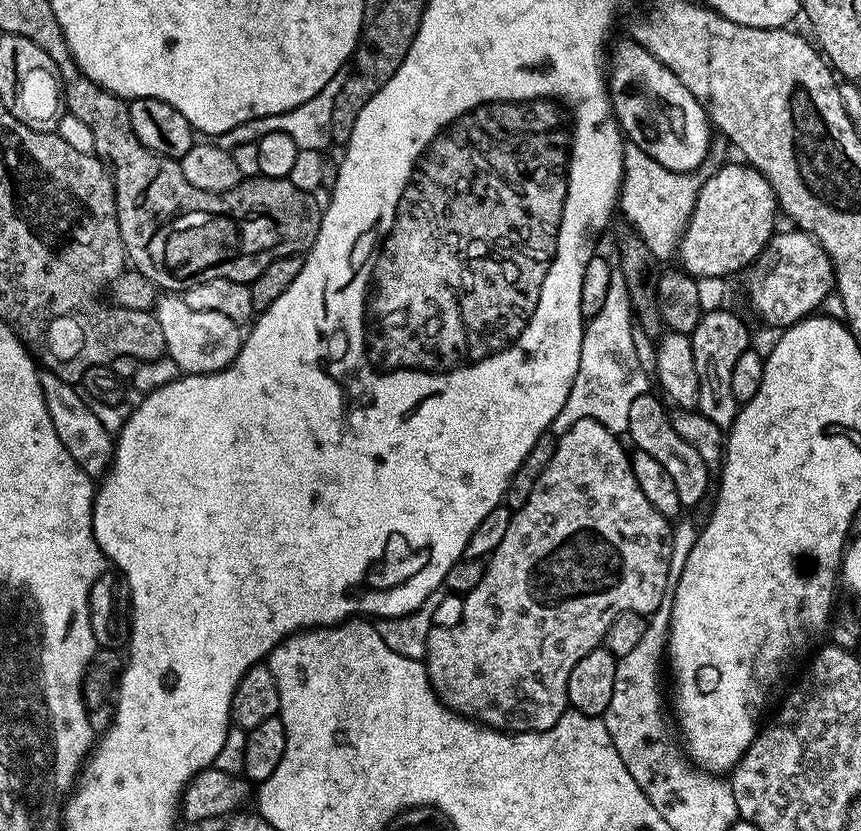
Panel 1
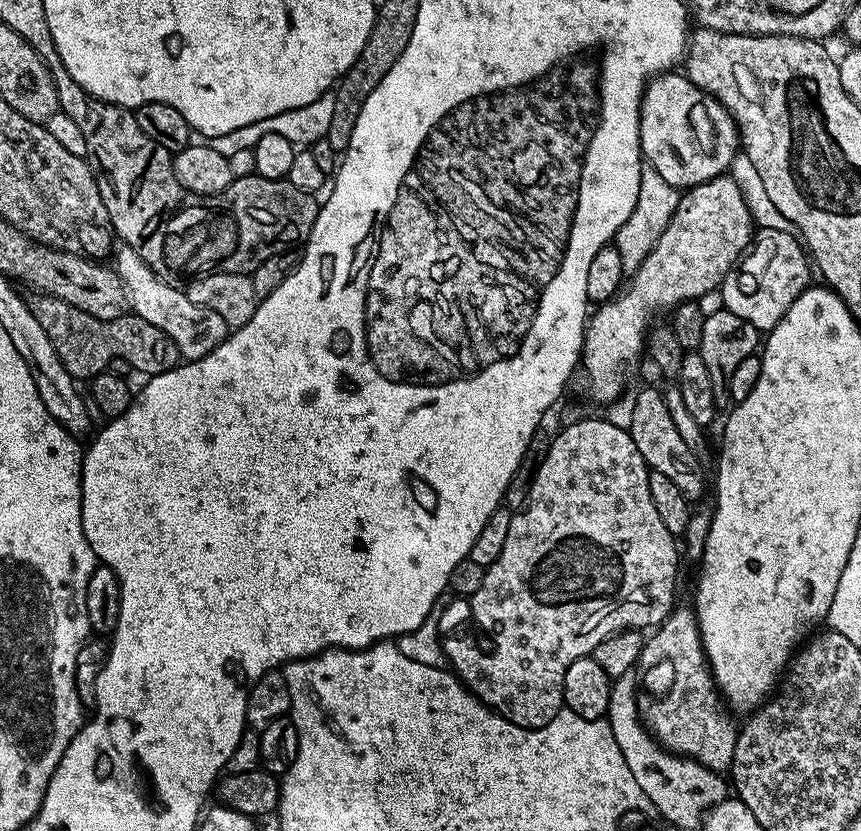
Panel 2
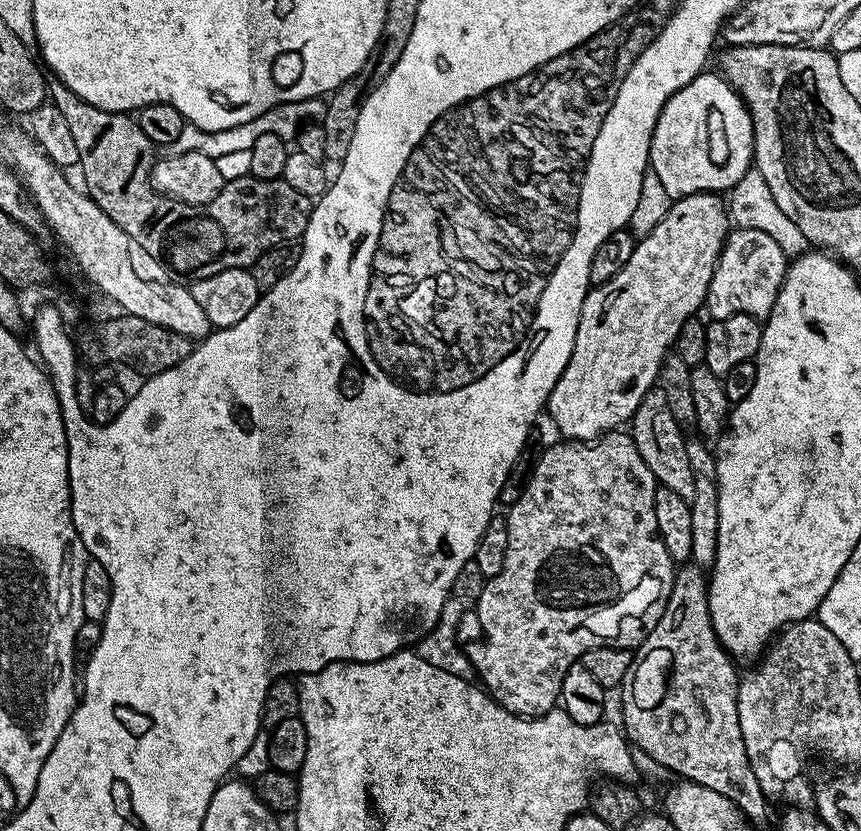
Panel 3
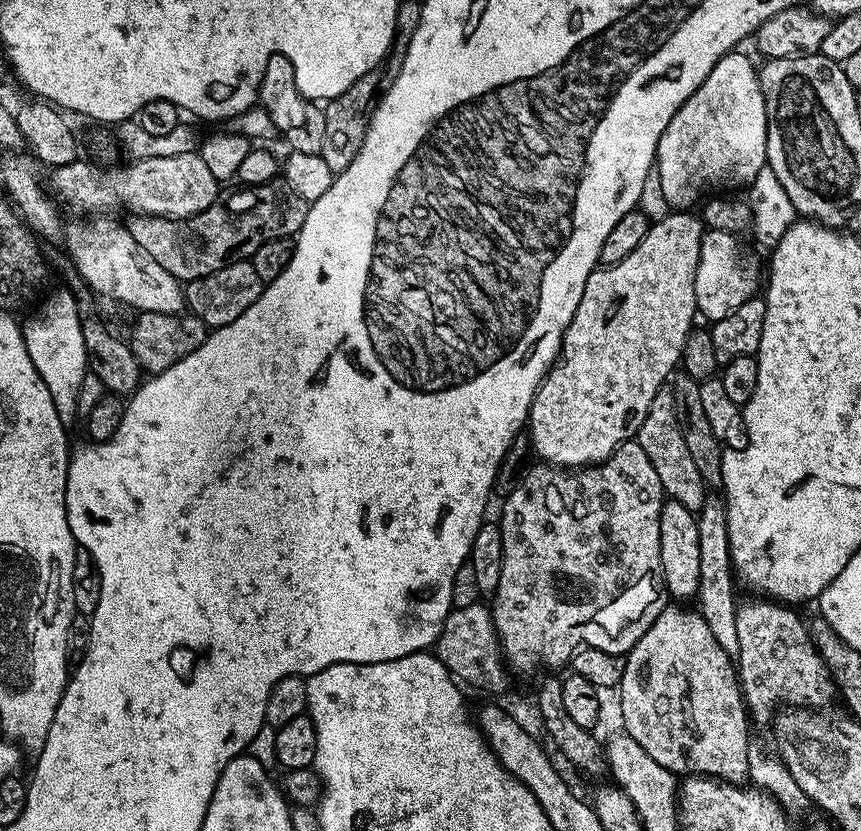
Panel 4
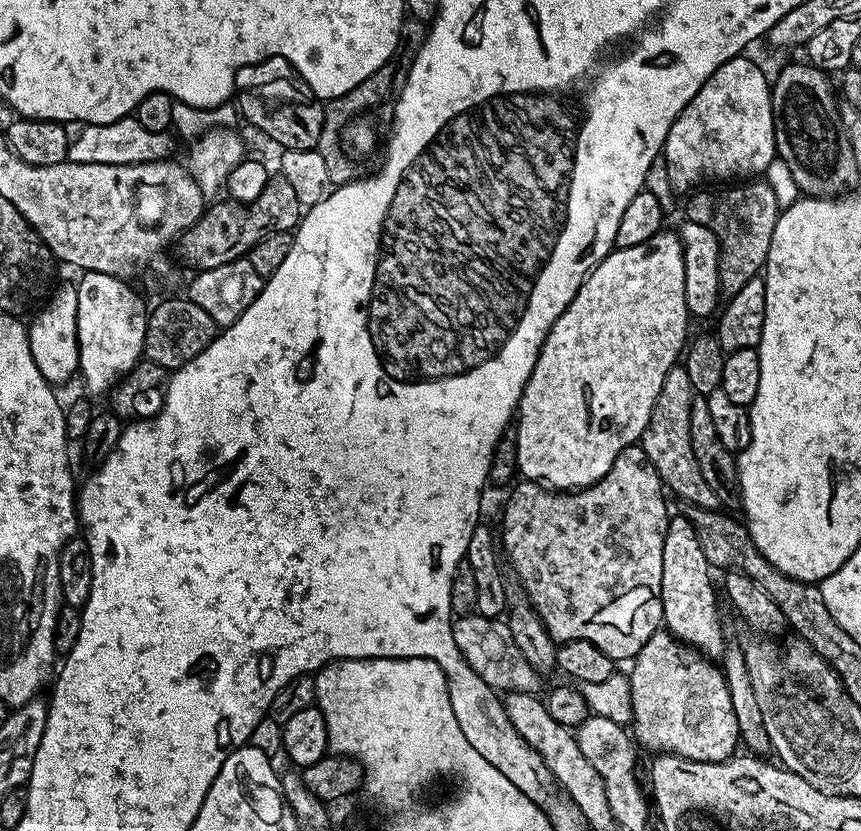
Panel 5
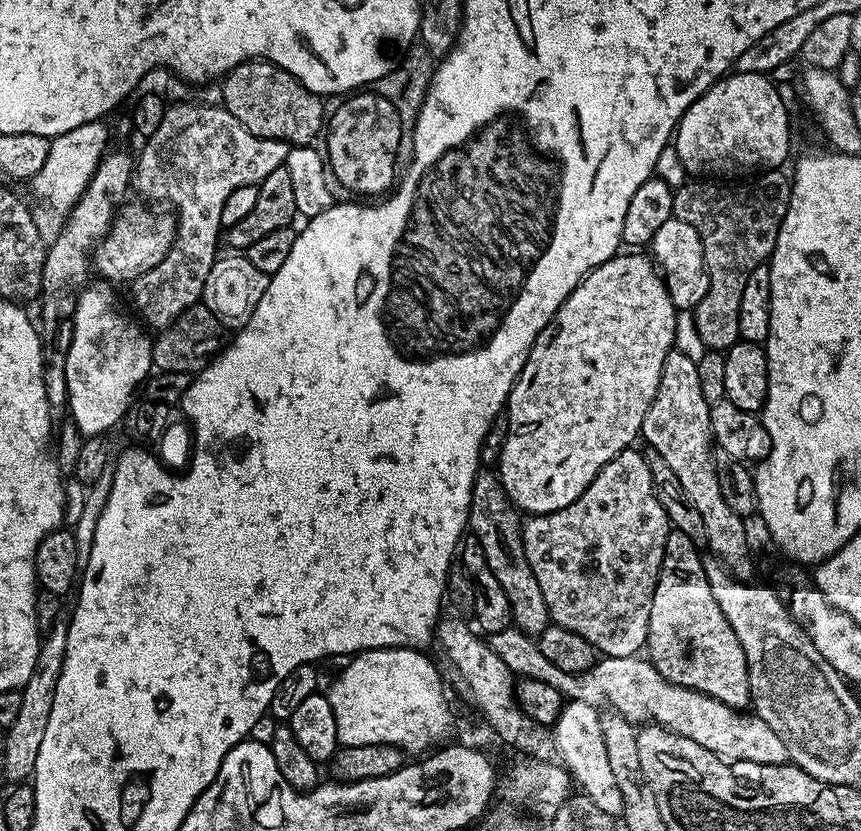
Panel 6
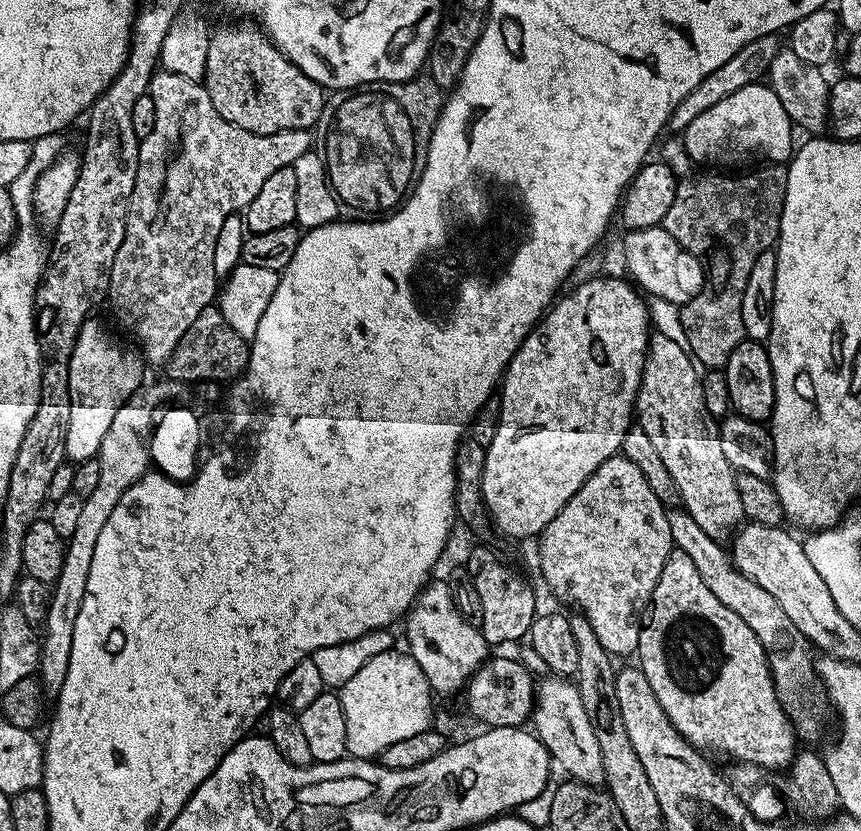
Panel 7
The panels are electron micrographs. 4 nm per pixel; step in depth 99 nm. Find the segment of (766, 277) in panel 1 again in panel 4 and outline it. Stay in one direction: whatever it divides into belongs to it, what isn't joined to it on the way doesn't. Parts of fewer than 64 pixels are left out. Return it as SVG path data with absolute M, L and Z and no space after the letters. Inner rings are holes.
M708 228L702 238L702 250L698 256L698 270L694 278L696 309L702 310L710 321L734 314L742 302L757 295L762 288L762 264L752 252L740 245L741 237L721 229ZM760 288L760 289L759 289Z

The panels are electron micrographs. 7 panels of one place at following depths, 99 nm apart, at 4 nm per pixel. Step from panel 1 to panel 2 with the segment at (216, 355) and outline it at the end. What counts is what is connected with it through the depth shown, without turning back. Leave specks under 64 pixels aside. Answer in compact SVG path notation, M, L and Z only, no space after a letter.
M117 247L114 271L124 281L124 292L127 295L129 309L152 326L158 326L167 337L174 342L175 348L185 361L201 360L210 350L214 350L230 335L230 329L222 317L214 314L214 310L206 310L206 306L198 306L190 300L187 291L175 284L167 284L133 248Z

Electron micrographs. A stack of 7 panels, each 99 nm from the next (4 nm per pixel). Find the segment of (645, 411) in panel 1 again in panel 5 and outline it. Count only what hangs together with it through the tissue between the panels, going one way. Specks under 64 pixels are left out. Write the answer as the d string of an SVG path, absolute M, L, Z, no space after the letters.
M677 366L666 374L666 382L662 382L662 391L658 393L658 402L654 402L654 410L650 414L650 422L646 426L642 437L642 447L650 458L654 470L658 470L660 483L664 485L669 493L681 496L684 504L697 504L699 508L715 509L717 507L716 495L710 486L706 486L706 481L698 470L698 461L694 459L694 450L690 447L690 406L693 398L690 377L686 375L686 370L682 366Z

